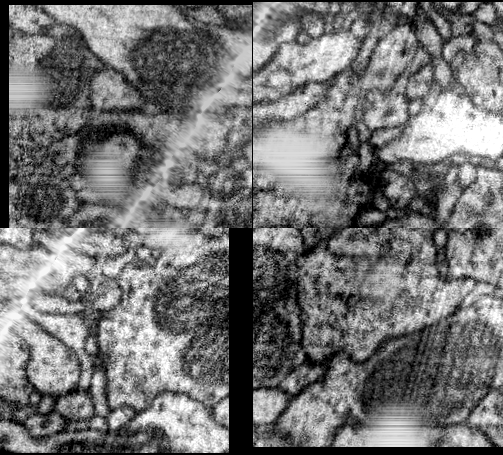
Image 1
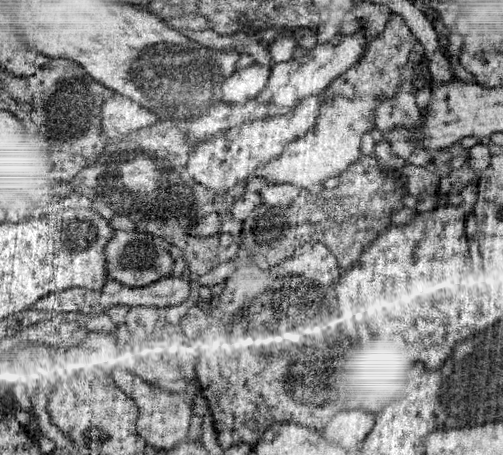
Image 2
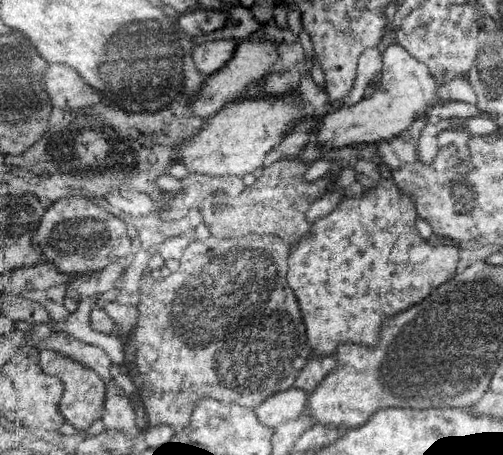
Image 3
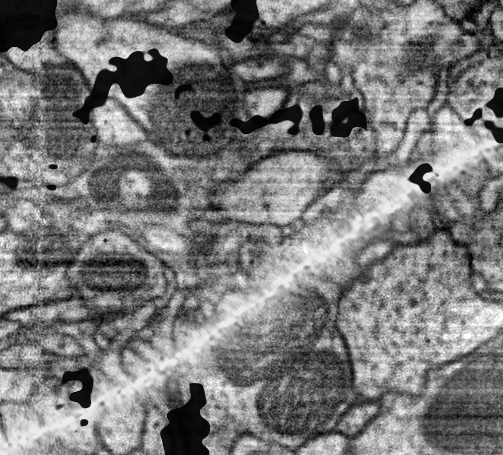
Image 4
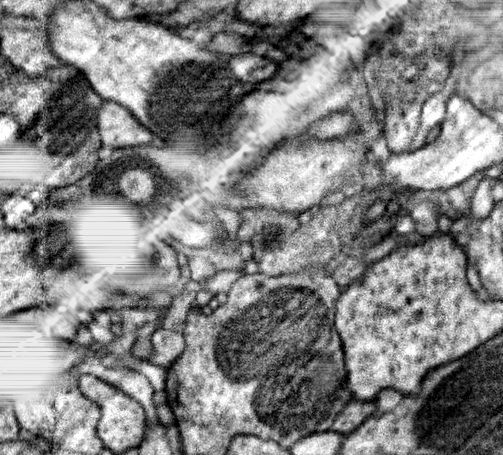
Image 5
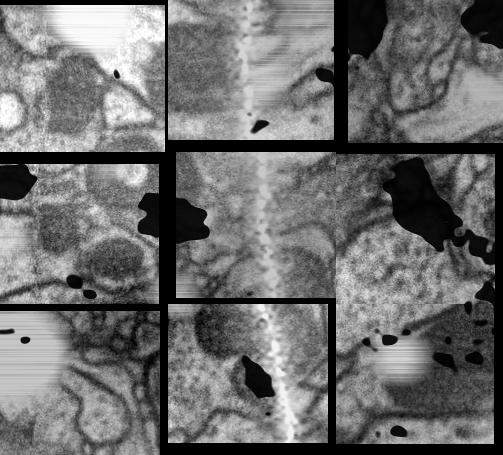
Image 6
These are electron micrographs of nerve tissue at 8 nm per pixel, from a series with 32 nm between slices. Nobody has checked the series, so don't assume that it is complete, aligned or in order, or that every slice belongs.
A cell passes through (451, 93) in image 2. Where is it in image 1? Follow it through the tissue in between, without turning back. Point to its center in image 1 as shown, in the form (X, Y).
(450, 124)

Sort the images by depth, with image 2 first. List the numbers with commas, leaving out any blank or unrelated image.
2, 1, 6, 5, 3, 4

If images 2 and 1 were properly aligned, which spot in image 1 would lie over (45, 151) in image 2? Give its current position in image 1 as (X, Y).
(31, 112)

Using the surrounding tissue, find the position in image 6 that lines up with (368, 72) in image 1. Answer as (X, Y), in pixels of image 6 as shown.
(391, 56)

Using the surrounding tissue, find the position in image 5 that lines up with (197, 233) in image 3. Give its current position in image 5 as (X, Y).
(248, 268)

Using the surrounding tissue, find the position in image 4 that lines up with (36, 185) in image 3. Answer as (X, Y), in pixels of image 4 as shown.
(77, 218)

